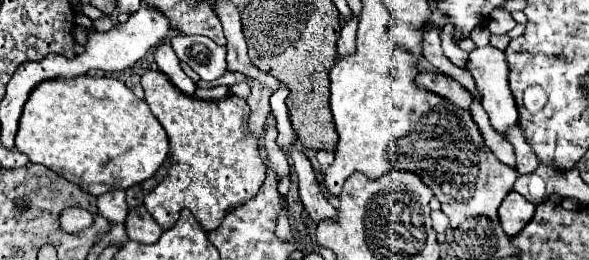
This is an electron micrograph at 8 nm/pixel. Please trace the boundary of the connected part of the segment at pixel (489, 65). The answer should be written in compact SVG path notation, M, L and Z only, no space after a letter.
M490 44L471 50L469 58L467 58L467 70L473 74L477 88L483 94L483 108L487 110L493 128L503 134L509 126L517 124L517 108L515 108L515 98L513 98L513 94L509 90L509 82L507 82L509 66L507 66L504 51Z

